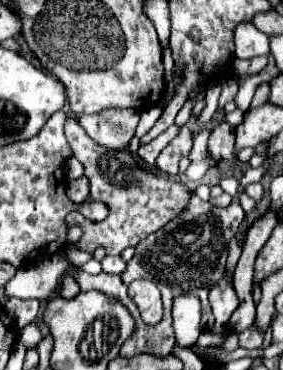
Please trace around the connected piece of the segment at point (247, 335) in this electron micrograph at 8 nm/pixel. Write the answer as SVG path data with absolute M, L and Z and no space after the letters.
M248 328L244 332L238 334L238 346L246 348L246 350L256 350L262 346L262 336L260 332L256 332L256 328Z

